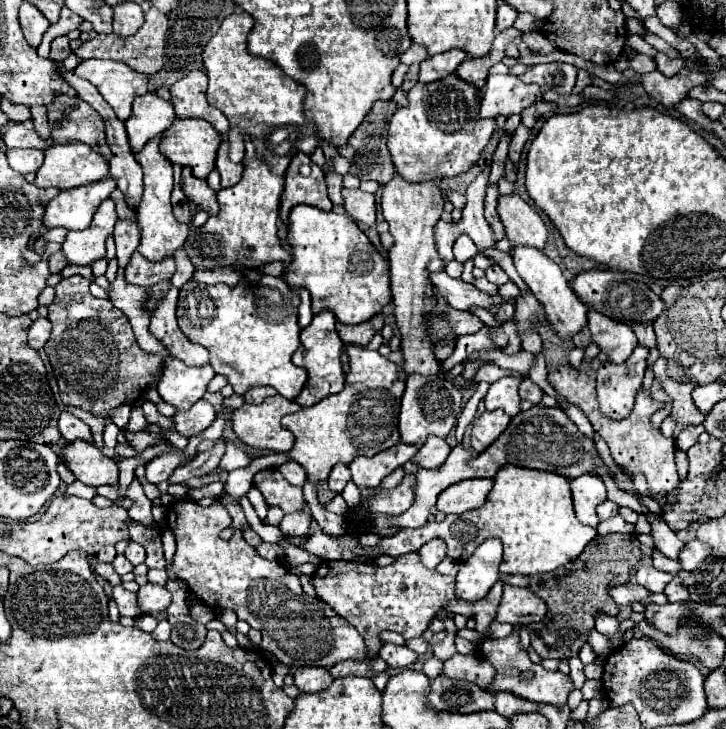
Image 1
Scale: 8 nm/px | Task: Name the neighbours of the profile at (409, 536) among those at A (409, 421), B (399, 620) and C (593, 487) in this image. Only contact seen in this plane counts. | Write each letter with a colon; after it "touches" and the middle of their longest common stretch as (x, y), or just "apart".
A: apart
B: touches (406, 553)
C: touches (574, 509)

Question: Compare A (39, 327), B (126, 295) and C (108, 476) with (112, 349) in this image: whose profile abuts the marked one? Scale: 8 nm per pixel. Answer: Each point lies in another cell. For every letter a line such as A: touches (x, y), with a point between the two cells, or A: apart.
A: touches (50, 333)
B: touches (135, 336)
C: touches (106, 455)

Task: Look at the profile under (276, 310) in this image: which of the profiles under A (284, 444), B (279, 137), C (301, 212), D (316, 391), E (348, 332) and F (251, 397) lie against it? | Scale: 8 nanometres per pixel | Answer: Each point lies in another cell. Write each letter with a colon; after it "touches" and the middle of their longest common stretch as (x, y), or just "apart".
A: touches (284, 397)
B: apart
C: touches (289, 285)
D: touches (299, 366)
E: apart
F: touches (261, 386)

